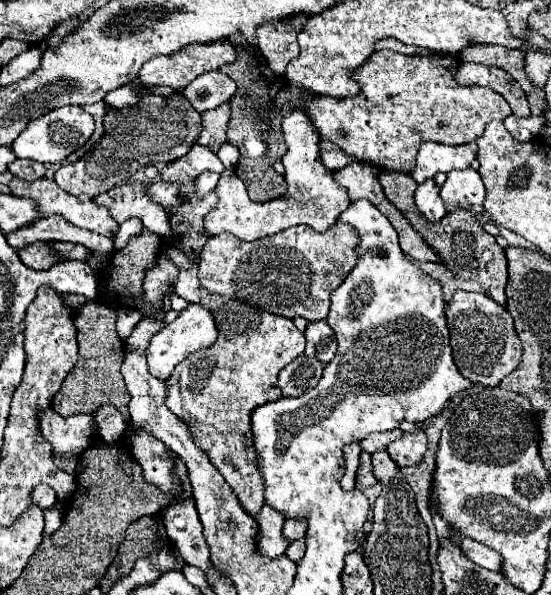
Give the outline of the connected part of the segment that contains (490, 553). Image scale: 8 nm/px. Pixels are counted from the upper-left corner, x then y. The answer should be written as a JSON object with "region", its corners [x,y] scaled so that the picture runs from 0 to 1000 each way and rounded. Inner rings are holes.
{"region":[[[837,904],[833,918],[848,931],[848,938],[858,941],[862,948],[869,948],[884,958],[906,958],[909,955],[909,931],[902,931],[898,924],[877,918],[855,904]]]}

